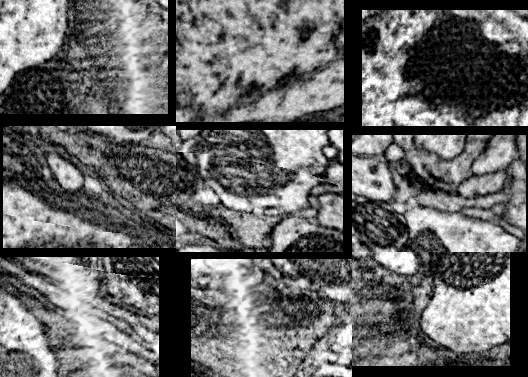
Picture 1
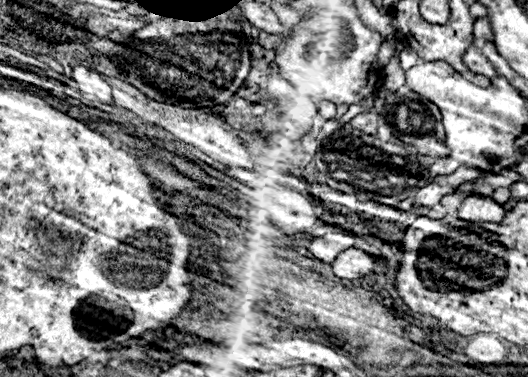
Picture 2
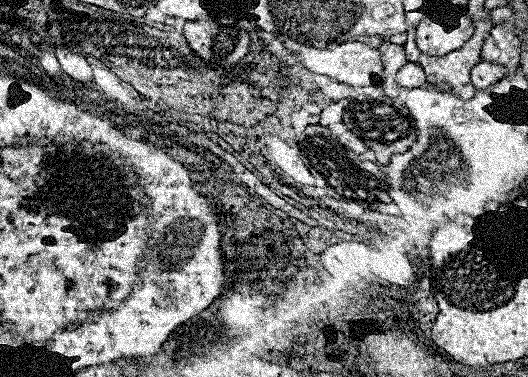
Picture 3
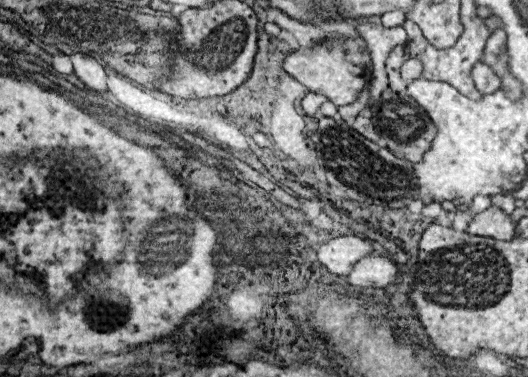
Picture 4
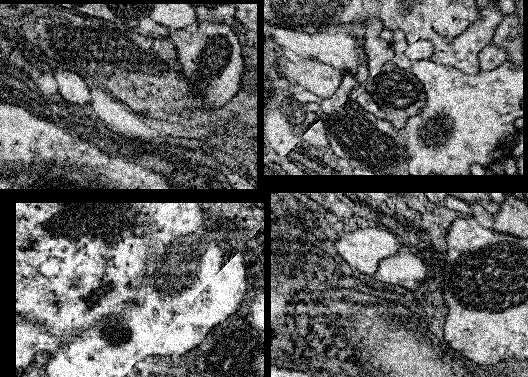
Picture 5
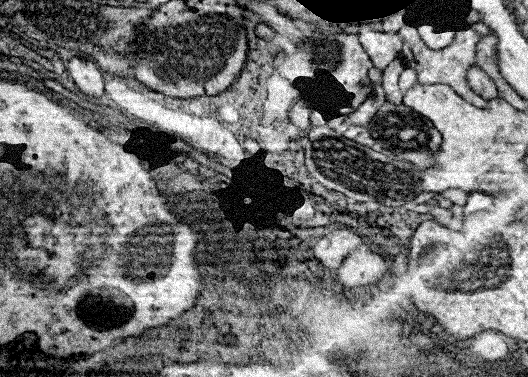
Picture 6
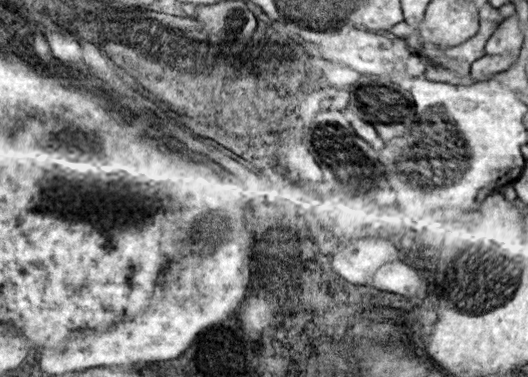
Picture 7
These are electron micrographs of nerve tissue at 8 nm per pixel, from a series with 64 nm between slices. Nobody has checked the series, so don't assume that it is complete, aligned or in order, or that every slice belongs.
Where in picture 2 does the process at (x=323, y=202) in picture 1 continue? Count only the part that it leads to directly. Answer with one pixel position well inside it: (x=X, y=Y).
(x=473, y=208)

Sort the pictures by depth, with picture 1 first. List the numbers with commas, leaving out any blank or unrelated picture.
1, 7, 3, 5, 4, 6, 2

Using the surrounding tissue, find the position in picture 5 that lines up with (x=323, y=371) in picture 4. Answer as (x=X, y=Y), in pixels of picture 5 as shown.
(x=349, y=371)

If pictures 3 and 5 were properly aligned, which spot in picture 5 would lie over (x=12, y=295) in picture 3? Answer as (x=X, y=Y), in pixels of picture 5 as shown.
(x=32, y=310)

